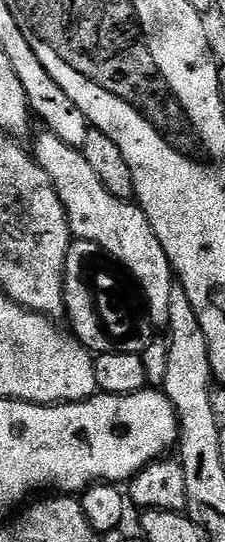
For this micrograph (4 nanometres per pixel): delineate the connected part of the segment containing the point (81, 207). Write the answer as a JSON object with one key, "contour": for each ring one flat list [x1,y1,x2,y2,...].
{"contour":[[46,130,34,137,35,161,49,174,61,202,65,206,67,221,71,227,71,235,75,240,92,240,97,247,106,252,112,261,124,264,131,271,131,276,143,287,147,295,145,307,151,311,152,325,170,325,169,306,171,305,171,289,176,287,177,280,171,271,171,263,149,222,138,203,122,200,113,194,97,178,97,173,89,162,85,162,85,154,80,149,61,142,57,134]]}

